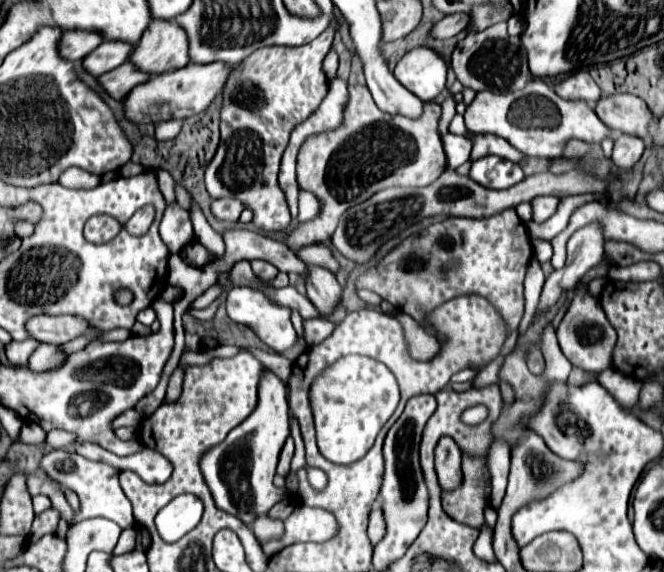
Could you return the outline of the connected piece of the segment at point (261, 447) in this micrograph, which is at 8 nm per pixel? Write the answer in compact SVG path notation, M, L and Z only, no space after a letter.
M270 369L260 375L258 383L258 405L238 427L234 427L228 437L210 447L200 459L200 471L206 485L216 501L216 505L252 525L252 521L268 513L278 501L286 497L286 489L274 487L272 479L276 473L276 463L284 441L290 435L290 413L288 413L288 389L286 383Z

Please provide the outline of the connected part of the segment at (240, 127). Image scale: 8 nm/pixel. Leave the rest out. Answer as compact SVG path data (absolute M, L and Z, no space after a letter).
M336 17L326 27L322 35L302 47L264 47L256 49L250 57L240 61L228 75L222 89L222 107L220 107L220 147L206 167L206 189L212 199L236 197L244 207L254 211L252 223L266 231L282 231L290 223L290 211L284 199L284 193L278 185L278 169L282 153L288 145L292 129L306 121L322 103L328 93L328 77L322 71L322 61L332 47L334 33L338 31Z

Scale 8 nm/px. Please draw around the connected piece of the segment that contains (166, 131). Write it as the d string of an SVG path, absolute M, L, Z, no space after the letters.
M174 119L158 123L156 125L156 139L158 141L170 141L180 133L180 127L182 127L182 121L174 121Z

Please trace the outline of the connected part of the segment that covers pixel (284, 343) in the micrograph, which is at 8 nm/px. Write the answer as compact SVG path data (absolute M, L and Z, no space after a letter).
M234 287L226 299L226 311L232 321L250 327L260 337L260 341L274 351L284 351L288 349L288 345L294 345L296 341L296 331L290 323L290 309L276 305L260 291L254 291L250 287Z

